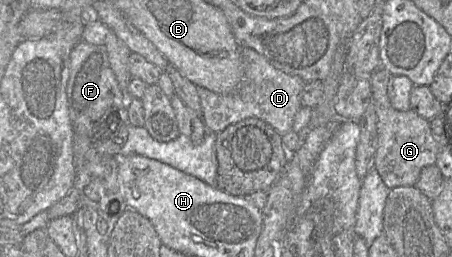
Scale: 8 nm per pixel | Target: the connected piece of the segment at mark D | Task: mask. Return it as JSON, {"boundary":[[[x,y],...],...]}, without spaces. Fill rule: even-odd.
{"boundary":[[[241,47],[243,76],[236,88],[227,94],[218,94],[197,86],[201,102],[201,118],[206,128],[219,133],[226,127],[247,118],[258,118],[272,126],[281,135],[292,131],[294,118],[302,107],[300,93],[305,81],[275,68],[263,55],[249,47]]]}

